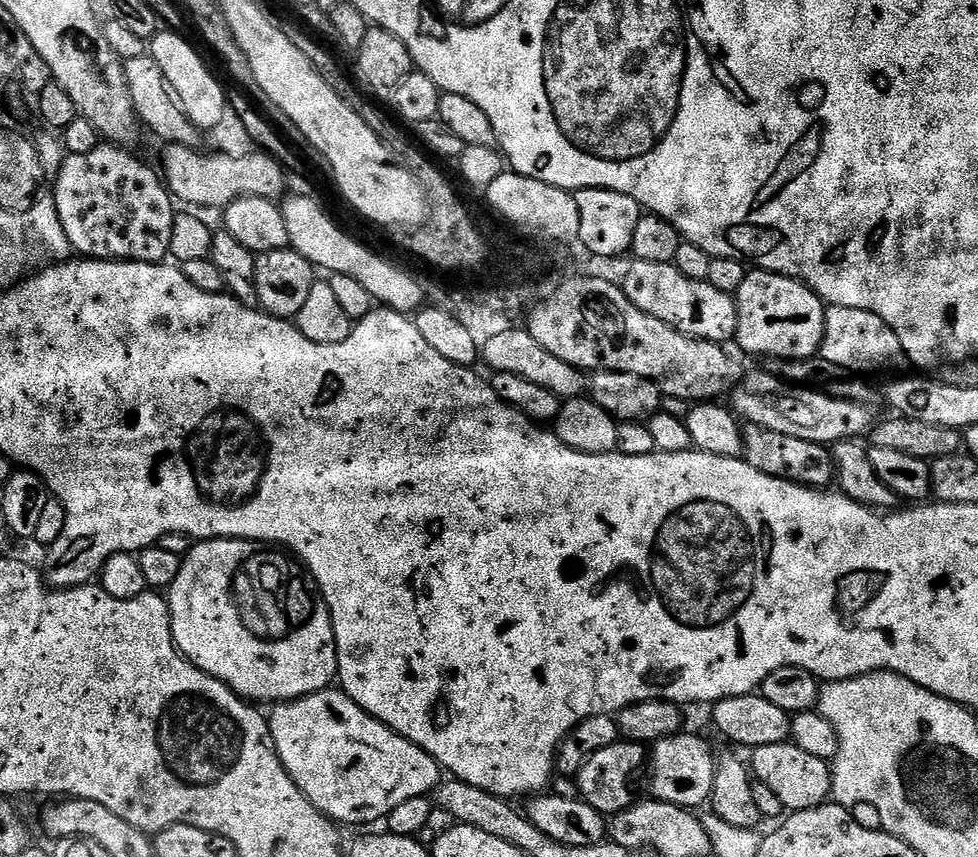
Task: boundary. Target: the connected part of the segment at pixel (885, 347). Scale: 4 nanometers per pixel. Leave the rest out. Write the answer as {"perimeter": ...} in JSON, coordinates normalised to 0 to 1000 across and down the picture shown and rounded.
{"perimeter":[[[848,358],[843,366],[843,398],[838,400],[836,412],[845,422],[853,422],[857,427],[865,427],[870,434],[888,436],[883,434],[912,434],[915,429],[929,428],[928,415],[922,408],[922,399],[918,399],[918,390],[898,371],[898,366],[885,362],[873,362],[872,359]]]}

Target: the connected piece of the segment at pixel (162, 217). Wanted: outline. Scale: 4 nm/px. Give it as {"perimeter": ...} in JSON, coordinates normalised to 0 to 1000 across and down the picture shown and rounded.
{"perimeter":[[[104,166],[96,175],[90,176],[88,180],[76,180],[70,177],[62,190],[62,196],[55,204],[57,216],[51,221],[51,228],[57,237],[59,245],[59,254],[63,259],[63,268],[67,268],[67,278],[72,282],[74,294],[81,296],[83,300],[91,303],[136,303],[137,306],[149,306],[150,308],[167,308],[174,299],[174,272],[178,270],[178,254],[181,244],[176,243],[178,239],[178,230],[172,223],[171,215],[168,214],[165,202],[160,201],[151,191],[146,191],[141,183],[127,170],[120,170],[113,166]]]}

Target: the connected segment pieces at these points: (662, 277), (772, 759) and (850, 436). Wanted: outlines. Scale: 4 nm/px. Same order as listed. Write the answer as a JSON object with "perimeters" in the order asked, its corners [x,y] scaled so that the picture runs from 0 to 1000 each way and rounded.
{"perimeters":[[[[645,305],[642,323],[636,327],[639,343],[661,366],[673,371],[673,376],[681,376],[689,385],[701,390],[711,397],[725,397],[740,404],[752,393],[755,385],[755,362],[749,342],[730,338],[723,327],[710,329],[710,324],[701,324],[690,307]]],[[[803,866],[791,870],[779,870],[768,874],[767,882],[770,901],[768,904],[776,914],[787,917],[787,922],[791,922],[791,928],[807,949],[835,943],[850,930],[851,897],[848,888],[832,880],[824,880],[824,875],[820,875],[816,869]]],[[[784,432],[769,434],[760,443],[761,440],[747,459],[749,462],[746,476],[758,491],[766,495],[774,495],[808,511],[820,511],[824,516],[844,520],[858,518],[860,513],[874,515],[876,511],[887,510],[894,498],[893,477],[887,471],[854,467],[844,457],[815,453],[812,448],[802,447]]]]}

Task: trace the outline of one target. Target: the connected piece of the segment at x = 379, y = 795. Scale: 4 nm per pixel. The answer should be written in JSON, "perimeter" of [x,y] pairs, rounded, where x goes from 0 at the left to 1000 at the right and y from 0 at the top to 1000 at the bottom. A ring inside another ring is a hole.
{"perimeter":[[[336,800],[307,817],[283,820],[279,826],[282,827],[278,835],[276,831],[273,837],[274,851],[278,853],[288,894],[311,930],[345,963],[392,958],[418,931],[441,930],[452,914],[452,897],[445,884],[436,880],[436,875],[423,870],[423,866],[408,859],[402,849],[383,840],[347,802]]]}

